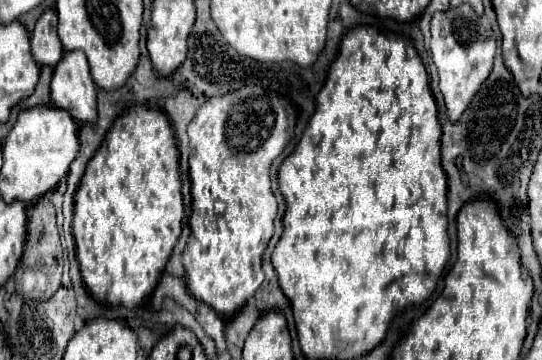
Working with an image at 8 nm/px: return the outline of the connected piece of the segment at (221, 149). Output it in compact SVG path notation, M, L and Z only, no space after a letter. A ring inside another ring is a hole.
M244 86L238 92L228 92L224 96L214 96L192 118L188 124L190 136L190 182L192 182L192 216L190 216L190 238L184 252L186 266L186 286L190 294L214 308L222 316L232 316L252 298L252 294L264 282L264 272L260 268L262 252L274 230L274 216L278 202L272 194L270 166L284 150L296 124L296 110L292 104L268 92L260 86Z

